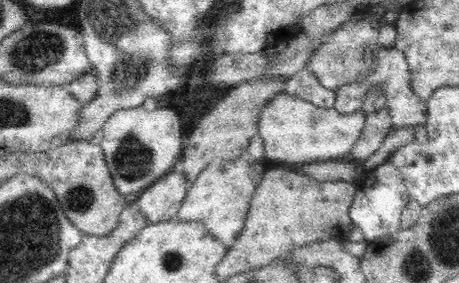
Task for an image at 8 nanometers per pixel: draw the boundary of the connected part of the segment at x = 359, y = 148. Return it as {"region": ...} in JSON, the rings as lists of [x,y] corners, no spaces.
{"region":[[[387,108],[369,114],[362,136],[354,144],[345,159],[366,160],[370,155],[373,155],[379,149],[379,146],[382,146],[392,125],[393,120]]]}

